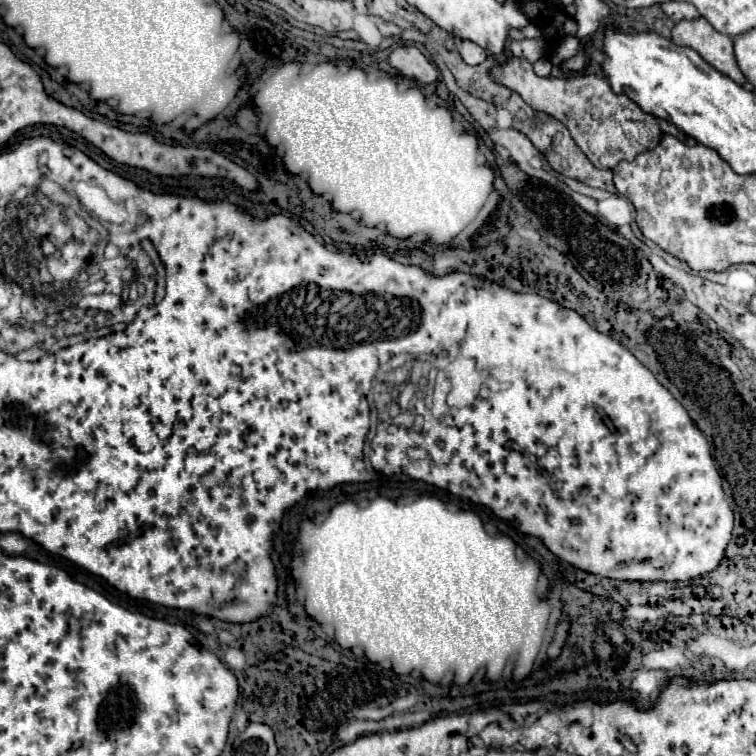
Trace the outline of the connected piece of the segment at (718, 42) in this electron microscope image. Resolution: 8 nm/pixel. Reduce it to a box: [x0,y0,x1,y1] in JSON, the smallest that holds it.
[672,18,746,84]

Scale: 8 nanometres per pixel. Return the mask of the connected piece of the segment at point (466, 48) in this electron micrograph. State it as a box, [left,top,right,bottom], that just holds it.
[460,40,488,66]

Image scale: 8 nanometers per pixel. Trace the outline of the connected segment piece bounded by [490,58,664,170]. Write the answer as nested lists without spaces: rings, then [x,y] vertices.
[[[520,58],[502,62],[500,66],[492,68],[490,74],[496,82],[518,92],[534,110],[560,120],[596,168],[614,170],[618,162],[634,160],[638,154],[652,150],[664,136],[656,116],[642,112],[626,96],[614,94],[608,80],[596,74],[574,78],[540,78],[534,74],[532,64]]]

